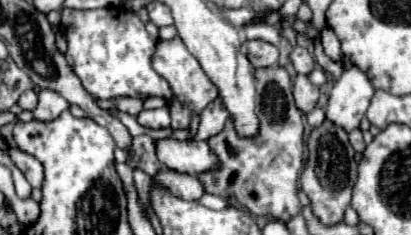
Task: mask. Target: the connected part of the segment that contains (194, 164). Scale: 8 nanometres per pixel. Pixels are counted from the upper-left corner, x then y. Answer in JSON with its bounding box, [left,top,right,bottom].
[154,139,218,175]

